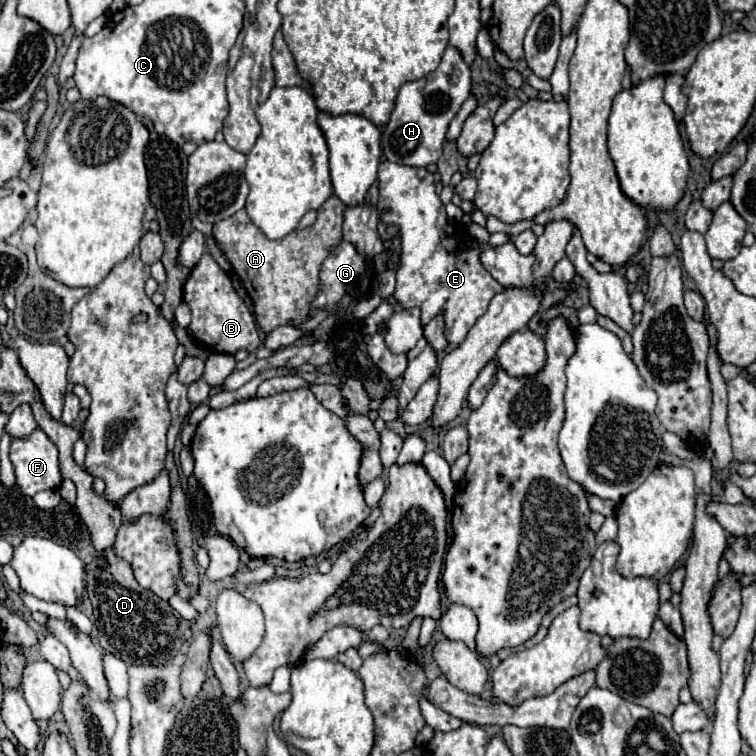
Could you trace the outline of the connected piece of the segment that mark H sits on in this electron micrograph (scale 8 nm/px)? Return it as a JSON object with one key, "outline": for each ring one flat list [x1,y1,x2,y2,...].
{"outline":[[447,45,443,59,435,71,431,71,423,79,405,83,401,87,399,101,395,101,389,125,383,127,381,147,385,157,391,163,409,167,425,167,429,163,437,163,443,151,447,125,451,123,463,101,469,97,469,93,471,93,469,65,463,61,461,53,453,45]]}

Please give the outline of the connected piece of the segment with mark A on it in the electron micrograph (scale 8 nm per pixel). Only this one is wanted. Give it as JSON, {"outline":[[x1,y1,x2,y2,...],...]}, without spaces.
{"outline":[[331,195,319,209,317,221,311,227,295,229,283,239,271,241,267,239,247,217,245,209,235,213,229,219,217,221,213,225,213,235,221,251,225,253,229,263,233,265,241,285,253,301,253,311,263,333,273,331,287,321,295,325,307,321,307,311,311,299,317,295,319,267,329,253,331,245,341,241,341,225,343,225,343,209,345,205,337,195]]}

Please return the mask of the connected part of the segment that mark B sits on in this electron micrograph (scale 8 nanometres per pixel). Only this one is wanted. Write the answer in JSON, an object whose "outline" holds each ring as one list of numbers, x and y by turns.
{"outline":[[209,251,203,253,199,265,191,271,189,279,183,287,183,301,189,305,193,321,189,325,189,335,205,345,213,353,227,353,233,355,241,349,245,351,257,351,261,345,255,319,243,299,235,293,229,275,217,265,217,261,211,257]]}

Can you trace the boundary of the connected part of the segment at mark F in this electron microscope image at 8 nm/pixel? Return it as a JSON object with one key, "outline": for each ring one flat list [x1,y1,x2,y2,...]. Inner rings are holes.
{"outline":[[35,429,25,439,13,439,9,457,15,467,17,485,25,495,33,497,39,491,61,487,57,445,41,429]]}

